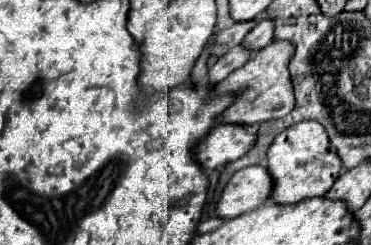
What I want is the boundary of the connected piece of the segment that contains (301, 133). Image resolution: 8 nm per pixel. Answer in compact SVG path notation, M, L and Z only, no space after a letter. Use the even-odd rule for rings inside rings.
M299 122L283 130L267 150L267 170L273 180L271 200L277 204L297 204L307 198L323 196L339 176L341 160L329 152L329 136L319 122Z

